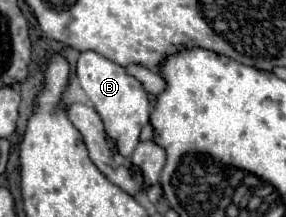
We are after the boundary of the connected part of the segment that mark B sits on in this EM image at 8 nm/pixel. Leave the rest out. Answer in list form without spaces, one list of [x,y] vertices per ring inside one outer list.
[[[91,50],[81,52],[75,72],[77,72],[77,80],[79,80],[81,88],[85,90],[85,94],[93,102],[95,110],[99,112],[99,116],[105,124],[107,136],[115,138],[119,152],[125,158],[129,158],[133,154],[135,146],[139,144],[141,128],[149,122],[151,104],[149,104],[149,96],[147,96],[143,84],[137,78],[129,76],[123,66],[119,66],[119,64],[107,60],[105,56],[91,52]]]

